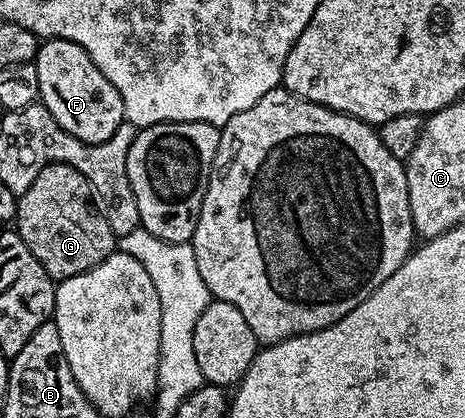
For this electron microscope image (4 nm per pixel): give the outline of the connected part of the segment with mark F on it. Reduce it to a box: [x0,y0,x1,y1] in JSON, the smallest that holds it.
[34,39,125,143]

